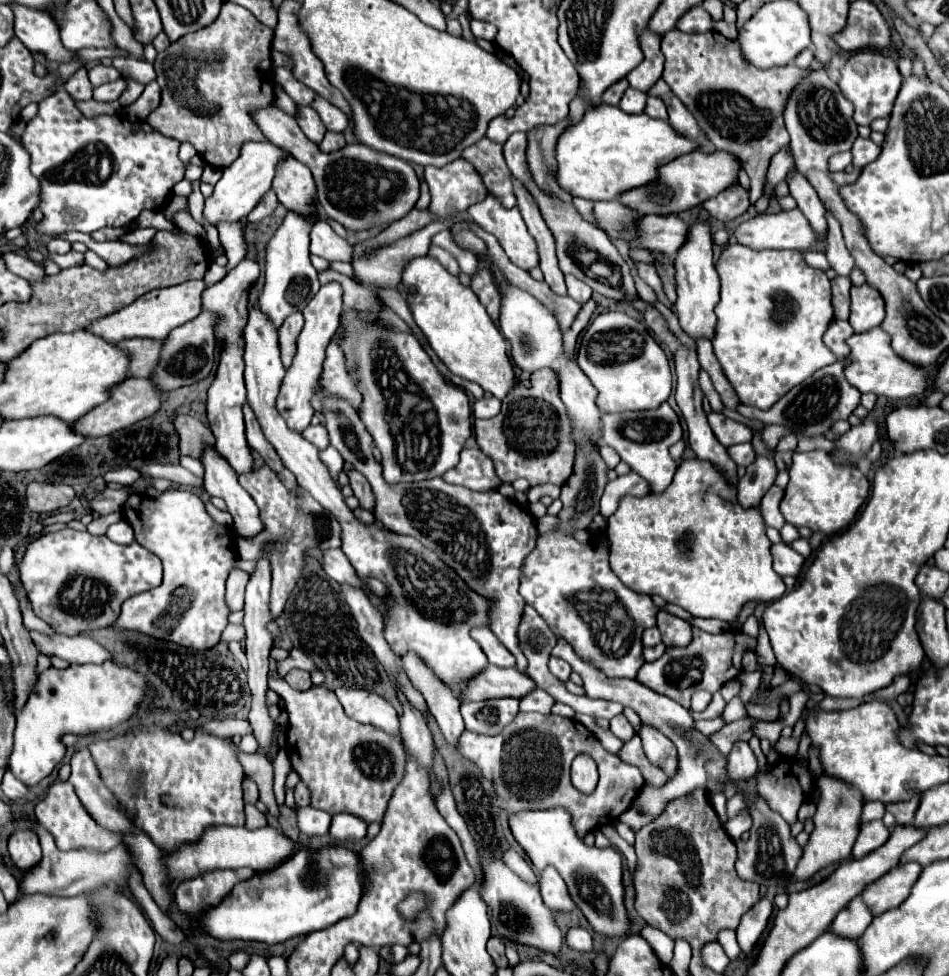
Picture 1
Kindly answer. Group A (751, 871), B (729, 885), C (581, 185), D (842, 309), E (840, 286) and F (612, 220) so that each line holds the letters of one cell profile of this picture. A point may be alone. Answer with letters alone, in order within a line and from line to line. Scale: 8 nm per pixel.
A
B
C
D E
F

